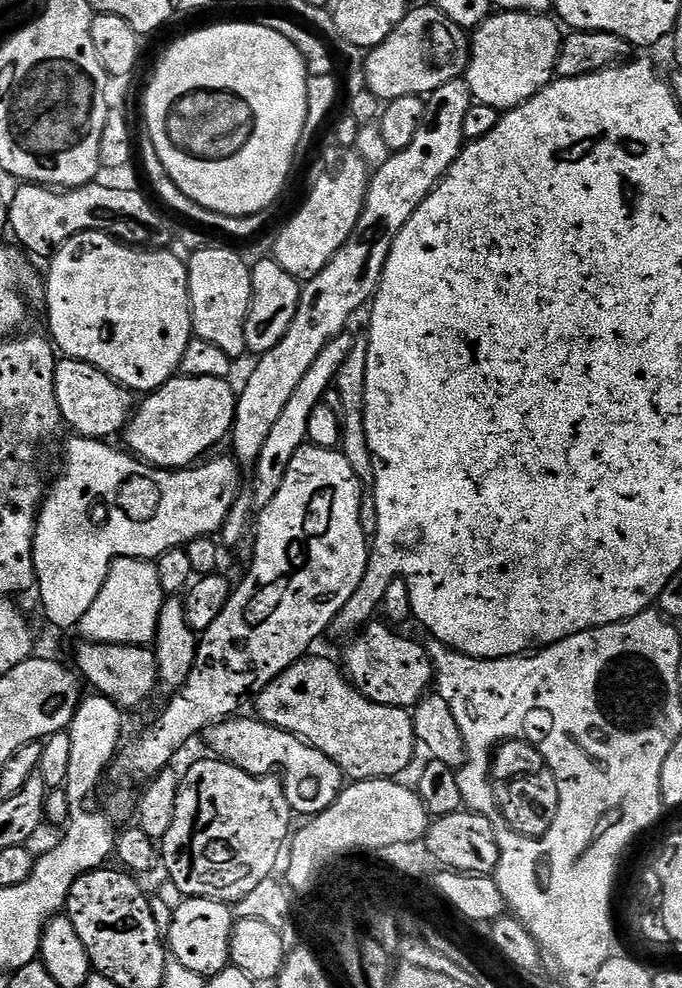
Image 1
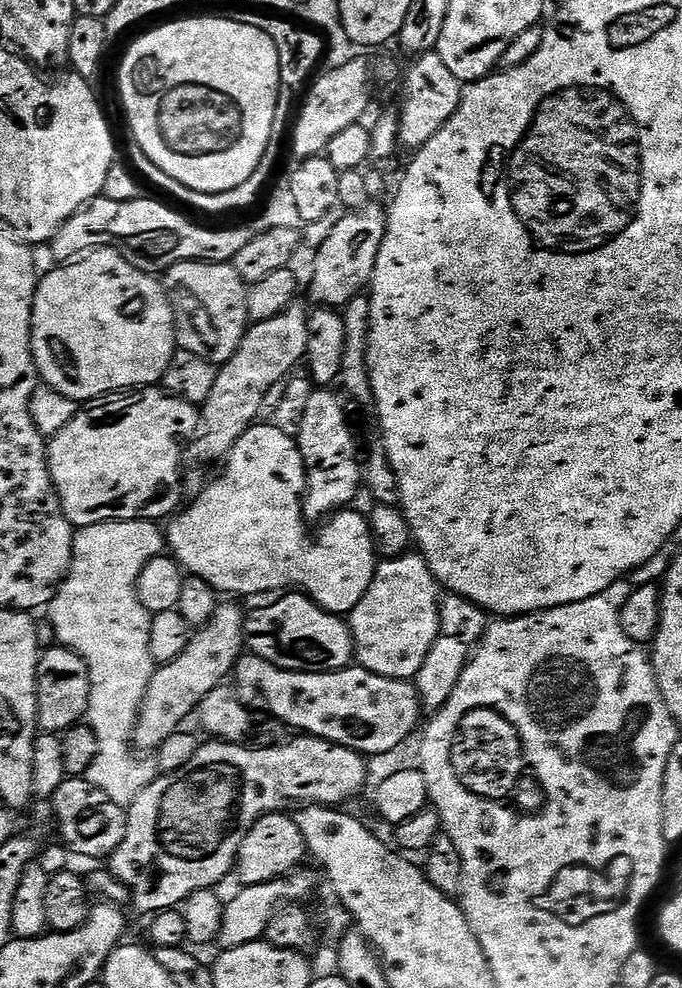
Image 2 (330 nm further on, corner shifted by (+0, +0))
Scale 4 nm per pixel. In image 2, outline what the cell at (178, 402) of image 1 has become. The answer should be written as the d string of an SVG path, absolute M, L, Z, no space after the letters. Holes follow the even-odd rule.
M149 386L85 408L88 408L85 412L84 409L77 411L70 426L51 437L48 444L48 469L52 484L73 529L79 530L107 520L160 522L163 516L171 517L181 507L182 501L180 459L186 445L202 428L197 405L169 396L159 387Z

